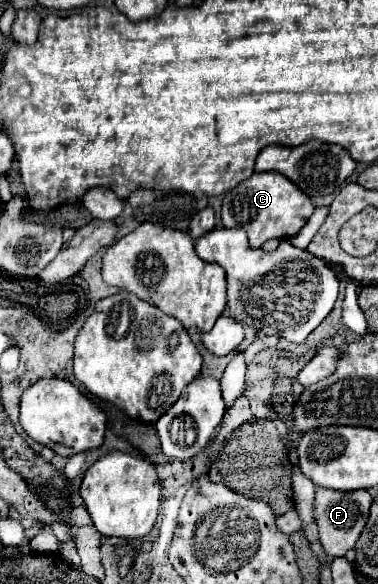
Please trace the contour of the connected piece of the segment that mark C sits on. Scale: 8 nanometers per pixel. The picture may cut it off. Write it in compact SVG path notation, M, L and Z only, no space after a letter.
M254 173L244 183L226 193L222 203L224 227L240 227L248 233L250 247L258 249L268 239L294 237L314 213L314 203L304 191L300 191L290 179L280 173Z

